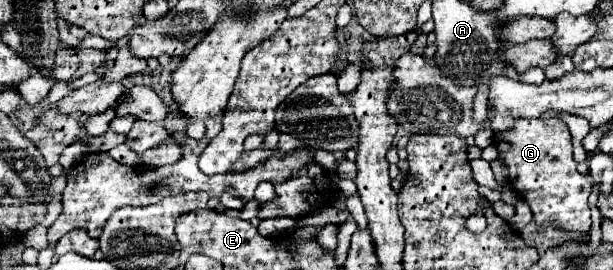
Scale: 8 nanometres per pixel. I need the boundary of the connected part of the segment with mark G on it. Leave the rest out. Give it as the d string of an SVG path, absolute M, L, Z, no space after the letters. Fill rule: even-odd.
M516 120L512 132L496 134L498 160L510 172L510 186L528 202L532 208L536 224L542 224L548 218L556 218L564 230L590 230L590 180L576 170L572 158L572 136L564 120Z

